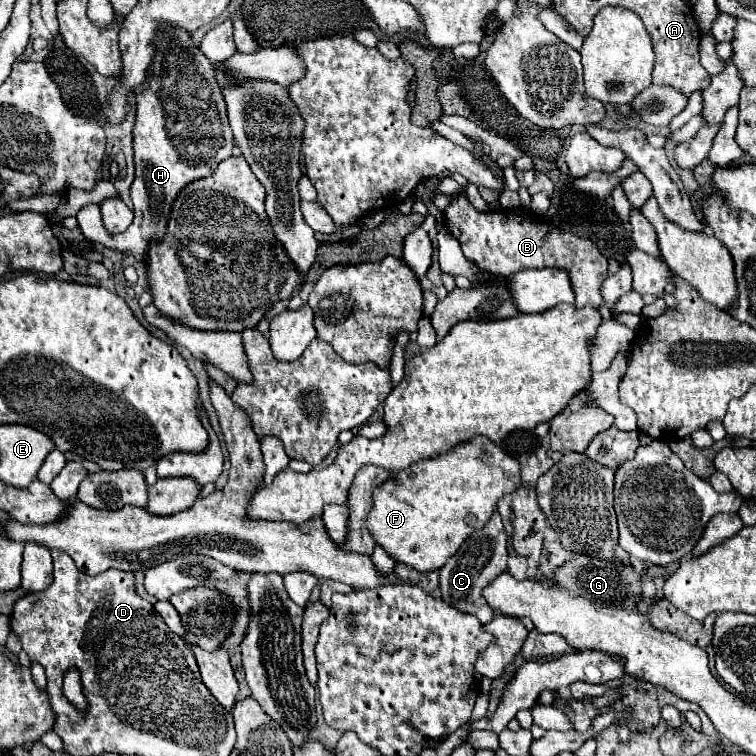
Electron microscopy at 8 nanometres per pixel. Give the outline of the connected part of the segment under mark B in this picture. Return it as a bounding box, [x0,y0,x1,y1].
[444,194,608,308]

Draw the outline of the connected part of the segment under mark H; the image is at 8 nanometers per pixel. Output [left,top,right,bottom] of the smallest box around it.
[76,30,234,262]

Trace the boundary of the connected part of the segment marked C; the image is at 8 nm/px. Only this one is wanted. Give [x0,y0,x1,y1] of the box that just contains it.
[440,512,508,624]

